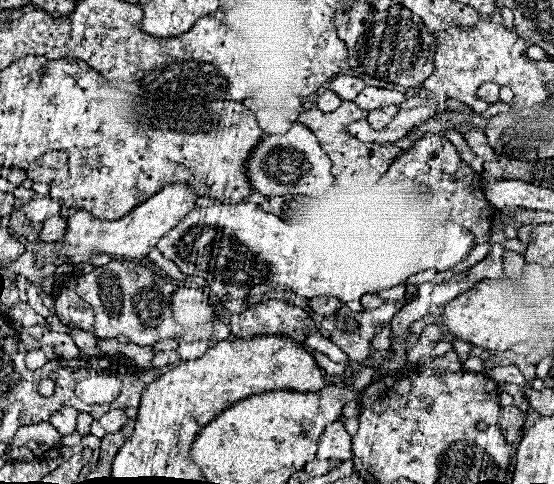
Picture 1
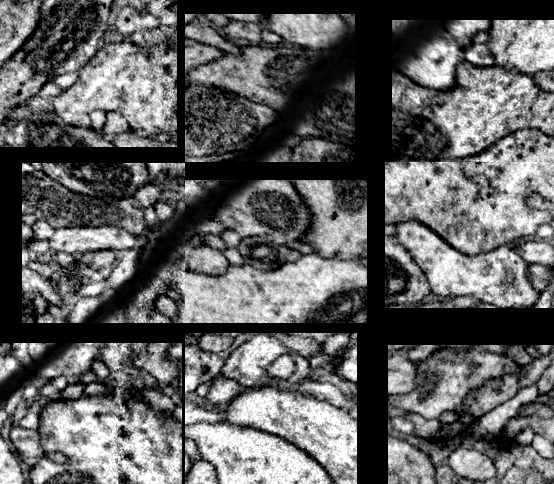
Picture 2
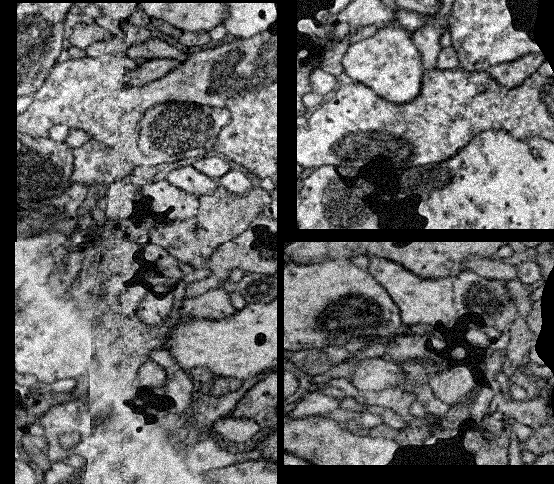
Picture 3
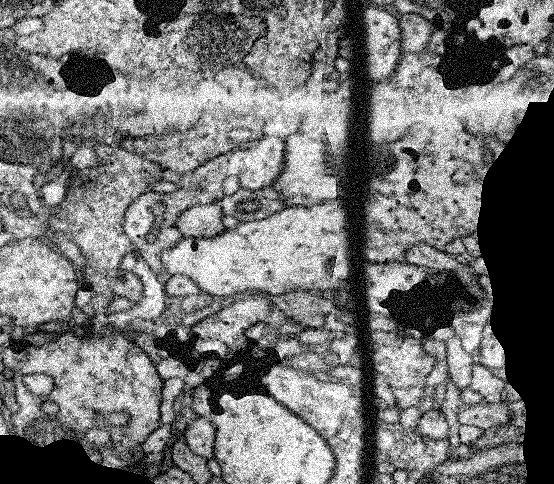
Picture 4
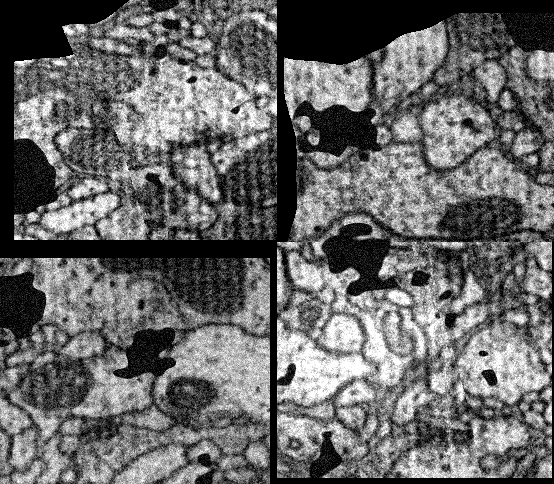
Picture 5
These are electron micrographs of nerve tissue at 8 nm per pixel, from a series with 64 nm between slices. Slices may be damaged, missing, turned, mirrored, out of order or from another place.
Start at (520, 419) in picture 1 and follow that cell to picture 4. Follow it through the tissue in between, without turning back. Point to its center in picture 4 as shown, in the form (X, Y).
(4, 387)

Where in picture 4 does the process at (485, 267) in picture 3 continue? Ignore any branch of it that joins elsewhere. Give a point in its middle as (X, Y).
(424, 255)

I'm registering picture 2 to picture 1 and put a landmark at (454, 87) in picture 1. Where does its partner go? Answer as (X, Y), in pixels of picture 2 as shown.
(152, 121)

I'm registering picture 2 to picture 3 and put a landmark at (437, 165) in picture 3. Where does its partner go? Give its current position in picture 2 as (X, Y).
(467, 160)

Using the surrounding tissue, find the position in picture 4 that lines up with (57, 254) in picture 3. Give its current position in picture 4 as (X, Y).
(37, 183)

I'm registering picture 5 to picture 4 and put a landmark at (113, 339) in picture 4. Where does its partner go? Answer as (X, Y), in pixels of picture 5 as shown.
(432, 448)

